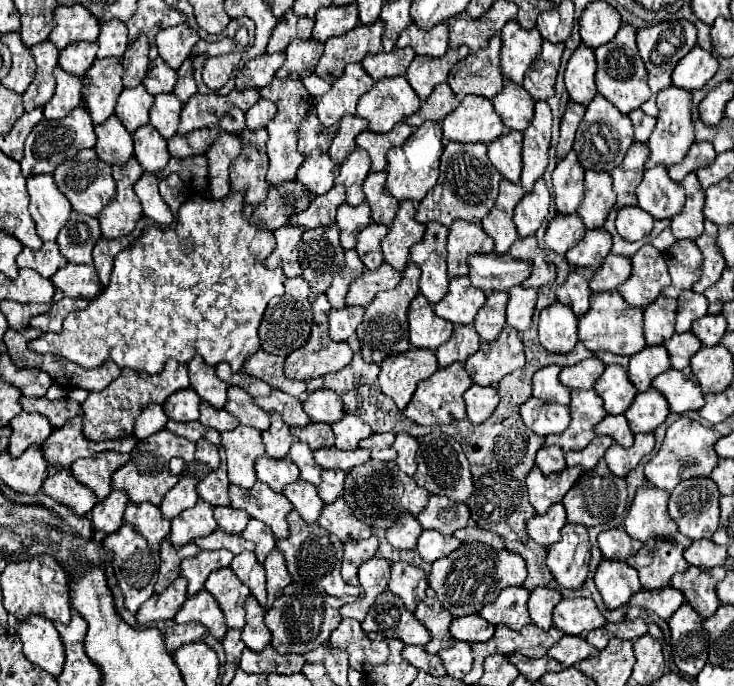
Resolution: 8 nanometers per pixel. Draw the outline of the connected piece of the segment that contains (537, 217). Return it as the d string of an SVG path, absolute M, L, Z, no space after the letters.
M536 180L534 190L528 192L514 210L514 224L518 228L520 236L532 236L540 228L542 220L548 214L548 204L550 204L550 192L544 184L544 180Z

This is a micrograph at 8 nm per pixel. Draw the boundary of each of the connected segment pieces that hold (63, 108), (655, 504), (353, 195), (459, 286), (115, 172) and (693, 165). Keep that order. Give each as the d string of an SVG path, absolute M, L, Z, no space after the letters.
M60 66L54 68L56 76L56 92L52 100L44 106L44 116L48 120L64 118L72 112L72 108L82 106L82 82L78 76L66 74Z
M652 484L640 486L628 508L628 516L624 520L626 532L640 542L646 542L648 538L654 536L662 536L688 548L692 540L678 532L676 522L670 518L666 510L668 498L670 498L668 490L656 488Z
M354 150L342 164L340 174L334 180L336 184L342 184L346 188L346 202L348 204L360 204L364 200L362 182L370 172L370 158L364 150Z
M460 276L450 280L450 290L438 304L434 304L434 312L436 316L452 322L454 326L472 324L484 302L484 292L480 288L474 288L468 276Z
M130 158L122 166L112 166L112 176L116 180L116 196L98 216L104 238L126 236L140 220L142 206L134 194L134 182L142 176L142 172L144 170L136 158Z
M694 142L684 158L684 162L676 164L676 166L670 166L668 172L672 176L672 180L676 182L682 182L686 174L698 170L698 168L704 168L704 166L710 166L716 158L716 152L714 152L714 146L710 142Z

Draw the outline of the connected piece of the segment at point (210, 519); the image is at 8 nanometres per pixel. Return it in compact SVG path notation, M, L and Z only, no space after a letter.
M198 498L194 508L188 508L182 514L178 514L178 518L172 518L170 542L172 546L180 548L198 536L216 530L216 526L218 524L214 520L214 506L208 506L208 502Z

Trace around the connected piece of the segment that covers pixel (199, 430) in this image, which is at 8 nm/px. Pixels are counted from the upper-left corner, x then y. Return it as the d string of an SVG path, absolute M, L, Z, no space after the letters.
M168 420L166 426L168 426L174 434L178 434L178 436L184 436L184 438L206 438L206 440L210 440L212 444L216 444L216 446L220 448L220 456L222 456L220 468L224 466L226 460L224 460L224 450L222 450L222 444L220 444L220 432L202 426L198 420L194 420L194 422L176 422L176 420Z

